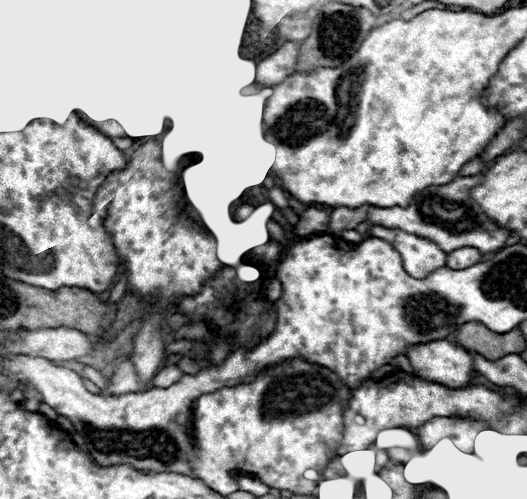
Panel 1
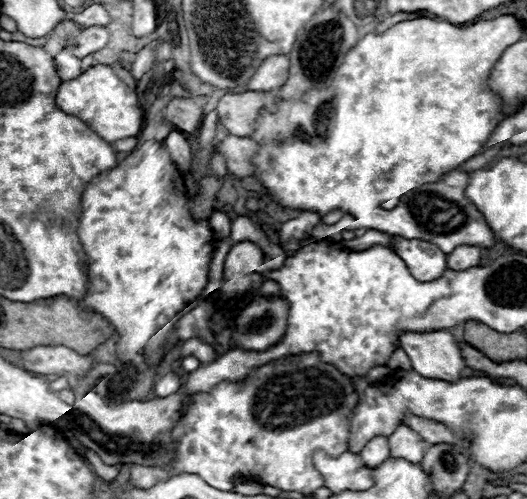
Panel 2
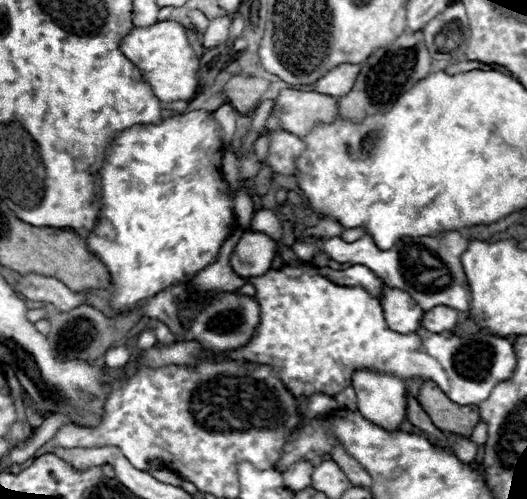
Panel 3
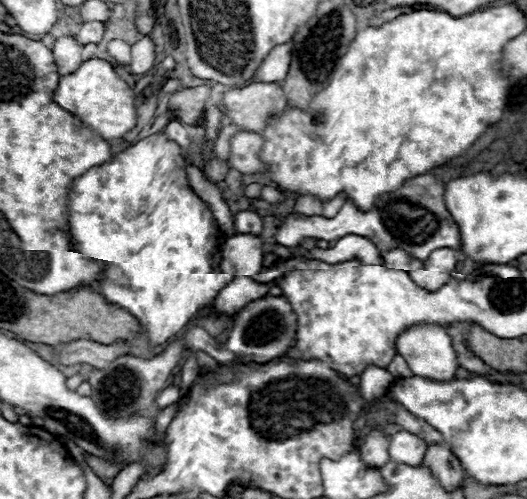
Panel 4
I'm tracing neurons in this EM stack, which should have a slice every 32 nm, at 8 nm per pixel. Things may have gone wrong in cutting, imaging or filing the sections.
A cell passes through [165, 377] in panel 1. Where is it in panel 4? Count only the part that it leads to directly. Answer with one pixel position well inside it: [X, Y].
[169, 396]

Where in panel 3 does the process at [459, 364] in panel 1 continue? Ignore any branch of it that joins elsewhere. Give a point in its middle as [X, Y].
[381, 399]

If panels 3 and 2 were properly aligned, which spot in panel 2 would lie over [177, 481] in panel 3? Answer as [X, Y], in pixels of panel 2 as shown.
[261, 489]

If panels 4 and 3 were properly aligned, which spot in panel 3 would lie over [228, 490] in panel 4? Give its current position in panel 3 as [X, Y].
[147, 465]

